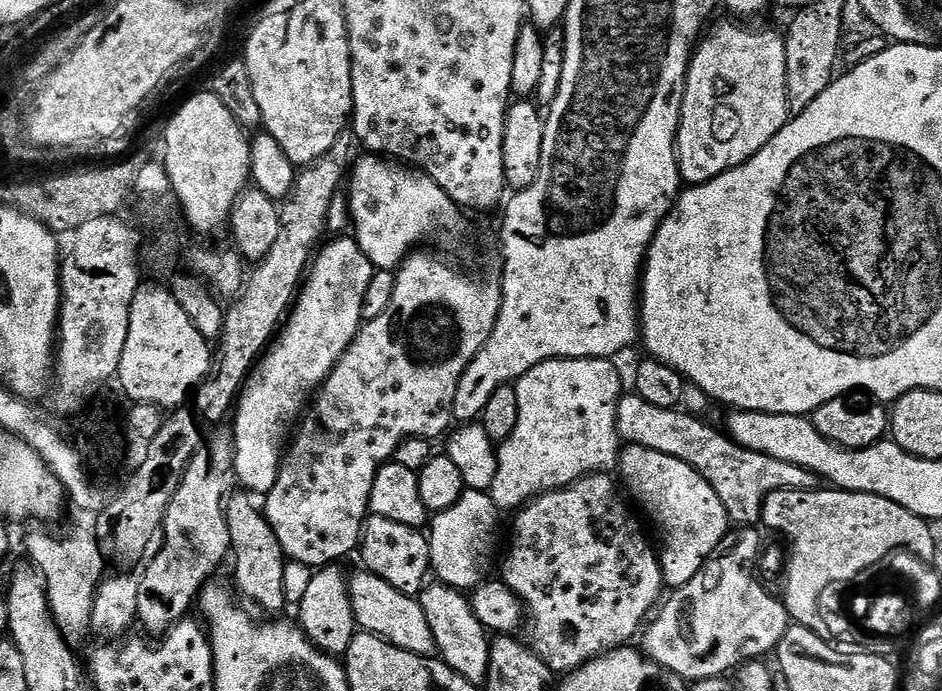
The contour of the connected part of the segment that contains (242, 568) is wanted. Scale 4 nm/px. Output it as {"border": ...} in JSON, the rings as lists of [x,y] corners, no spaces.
{"border":[[[248,494],[240,495],[244,496],[233,495],[227,501],[224,509],[226,526],[230,532],[230,542],[232,543],[230,556],[233,561],[236,559],[236,584],[240,587],[241,594],[246,599],[253,600],[262,611],[280,612],[284,608],[284,592],[286,596],[286,584],[284,588],[284,564],[286,565],[286,557],[284,551],[274,534],[274,530],[268,525],[267,516],[264,515],[257,505],[256,508],[252,505],[253,497]]]}

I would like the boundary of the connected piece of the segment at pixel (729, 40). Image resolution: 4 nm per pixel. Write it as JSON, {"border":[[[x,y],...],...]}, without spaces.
{"border":[[[734,23],[738,24],[720,24],[712,33],[709,31],[697,43],[692,54],[692,61],[688,64],[688,77],[684,87],[682,110],[680,111],[680,125],[676,131],[676,161],[680,167],[681,181],[688,186],[704,184],[708,180],[718,178],[724,172],[729,172],[732,168],[742,166],[751,156],[758,154],[758,150],[765,148],[783,130],[784,125],[790,119],[788,95],[786,94],[786,46],[784,45],[784,36],[776,32],[755,32],[752,28],[743,28],[743,23]]]}

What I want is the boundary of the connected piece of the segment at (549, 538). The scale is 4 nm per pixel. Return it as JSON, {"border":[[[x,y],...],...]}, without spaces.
{"border":[[[608,474],[584,476],[566,488],[559,488],[556,492],[542,493],[535,500],[529,500],[523,508],[515,513],[516,521],[512,524],[512,545],[509,546],[508,557],[504,560],[502,579],[505,586],[515,596],[520,597],[520,602],[526,609],[526,632],[528,628],[528,636],[526,635],[527,643],[530,645],[532,651],[538,653],[551,666],[553,673],[556,674],[567,674],[579,668],[585,660],[611,649],[613,646],[624,646],[632,642],[632,639],[636,636],[636,631],[638,631],[638,636],[641,629],[645,627],[650,613],[661,603],[662,595],[660,596],[660,591],[665,591],[666,588],[664,571],[660,569],[660,558],[657,549],[655,547],[652,549],[651,542],[644,537],[644,532],[640,529],[640,524],[636,521],[635,514],[628,509],[629,501],[622,495],[617,481],[615,479],[612,481],[612,478]]]}

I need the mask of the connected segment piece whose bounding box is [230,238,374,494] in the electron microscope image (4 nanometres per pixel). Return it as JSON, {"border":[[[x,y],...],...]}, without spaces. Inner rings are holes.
{"border":[[[332,238],[327,244],[328,241],[315,253],[286,323],[279,329],[278,335],[267,351],[263,353],[262,359],[257,363],[234,405],[236,425],[230,428],[234,445],[232,471],[236,473],[239,487],[244,487],[241,489],[252,494],[257,494],[256,492],[267,494],[274,486],[280,473],[280,461],[290,433],[297,427],[314,393],[327,380],[362,327],[360,319],[362,298],[366,298],[366,286],[370,286],[374,271],[370,258],[366,258],[364,251],[352,238]]]}

